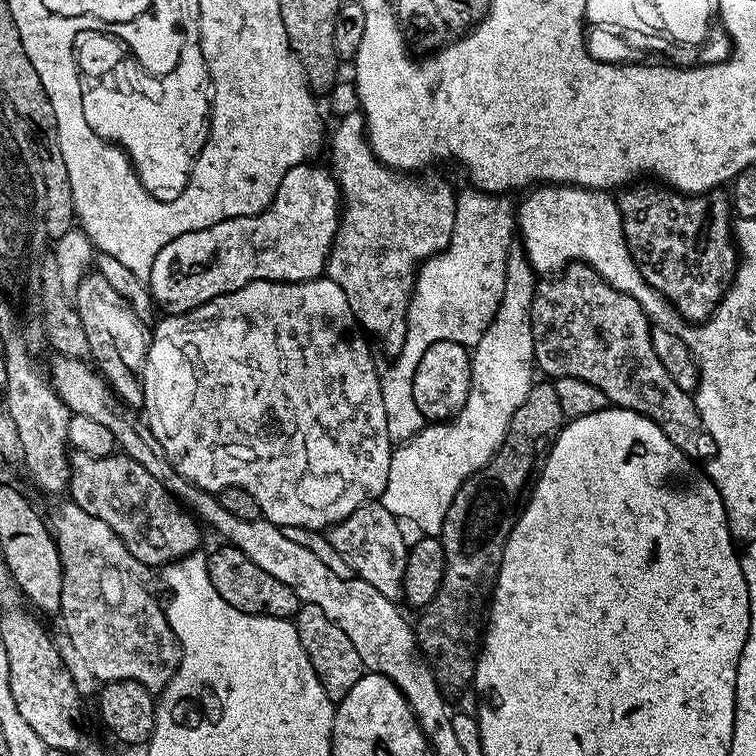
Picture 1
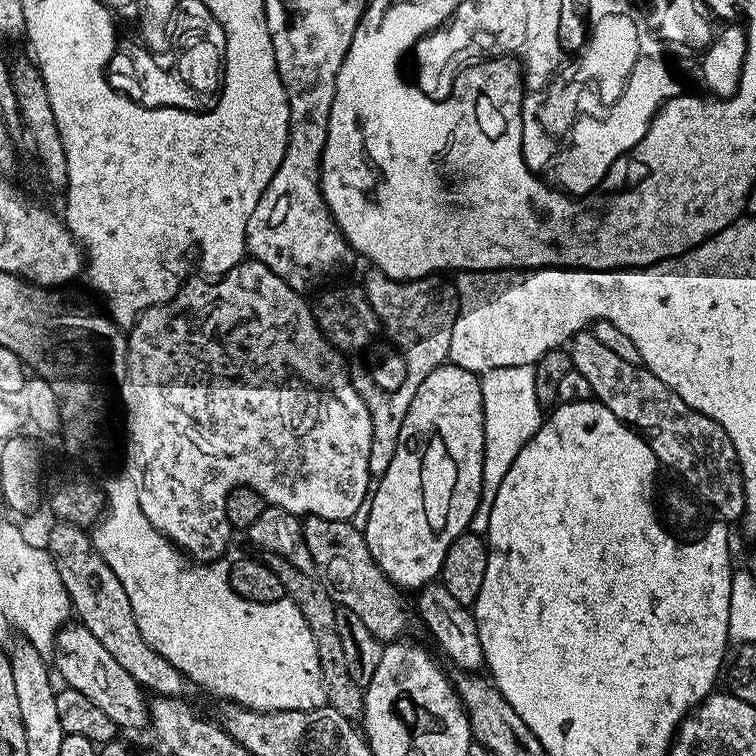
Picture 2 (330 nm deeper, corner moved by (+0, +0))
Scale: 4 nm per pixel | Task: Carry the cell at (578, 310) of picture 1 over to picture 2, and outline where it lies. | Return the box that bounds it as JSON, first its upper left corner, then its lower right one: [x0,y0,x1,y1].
[570,330,744,522]

